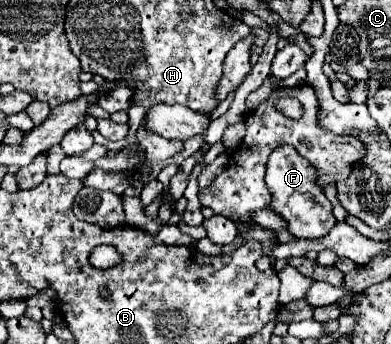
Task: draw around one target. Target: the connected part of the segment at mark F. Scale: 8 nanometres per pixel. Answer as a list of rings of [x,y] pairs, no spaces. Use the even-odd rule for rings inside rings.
[[[282,144],[278,146],[270,156],[266,164],[266,184],[272,192],[272,210],[282,214],[288,220],[288,232],[296,238],[322,238],[330,232],[330,228],[336,224],[336,218],[332,216],[332,204],[326,198],[326,194],[314,186],[316,172],[314,166],[292,146]]]

